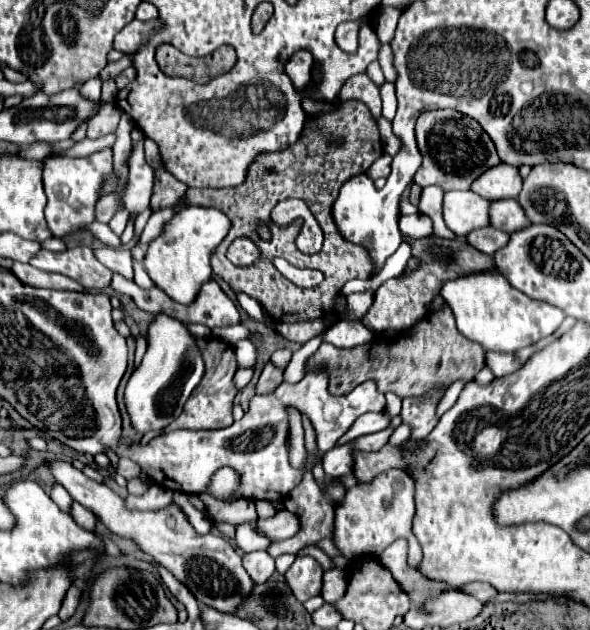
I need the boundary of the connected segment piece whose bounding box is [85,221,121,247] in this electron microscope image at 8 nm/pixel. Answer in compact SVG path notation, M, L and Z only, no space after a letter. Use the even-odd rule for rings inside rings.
M94 221L91 225L87 225L85 229L91 231L105 245L112 247L119 247L121 245L120 238L111 231L108 224Z

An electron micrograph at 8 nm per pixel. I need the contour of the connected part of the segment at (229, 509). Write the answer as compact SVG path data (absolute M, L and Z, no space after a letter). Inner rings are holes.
M200 494L201 500L207 505L209 514L217 521L237 526L244 522L256 522L258 515L255 503L251 499L241 498L232 503L217 501L209 495Z

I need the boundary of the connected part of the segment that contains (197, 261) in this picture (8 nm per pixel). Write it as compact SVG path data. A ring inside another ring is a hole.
M185 205L177 215L163 225L159 237L155 237L145 251L143 267L153 283L165 291L173 301L191 303L199 287L211 279L211 255L225 239L231 229L231 221L225 213L215 207L203 205Z

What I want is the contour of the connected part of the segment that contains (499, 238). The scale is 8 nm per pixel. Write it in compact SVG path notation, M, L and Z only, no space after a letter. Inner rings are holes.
M487 227L487 229L477 229L475 233L469 233L467 235L467 241L479 249L481 253L487 253L487 255L493 255L495 251L499 251L501 247L507 245L509 241L509 233L501 231L501 229L495 229L495 227Z

